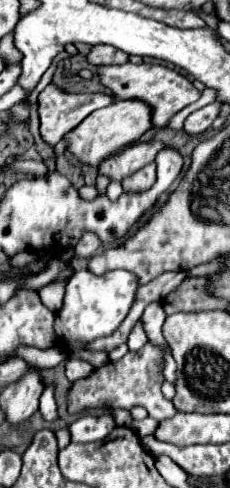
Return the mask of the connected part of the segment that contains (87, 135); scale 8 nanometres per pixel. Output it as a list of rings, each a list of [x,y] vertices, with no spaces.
[[[119,99],[113,105],[91,113],[87,119],[81,121],[79,127],[69,131],[63,137],[63,141],[67,143],[67,151],[71,151],[71,155],[75,155],[79,159],[79,163],[89,165],[89,167],[97,167],[99,161],[107,159],[117,149],[139,141],[139,137],[147,129],[151,129],[151,109],[141,101],[121,101]]]

